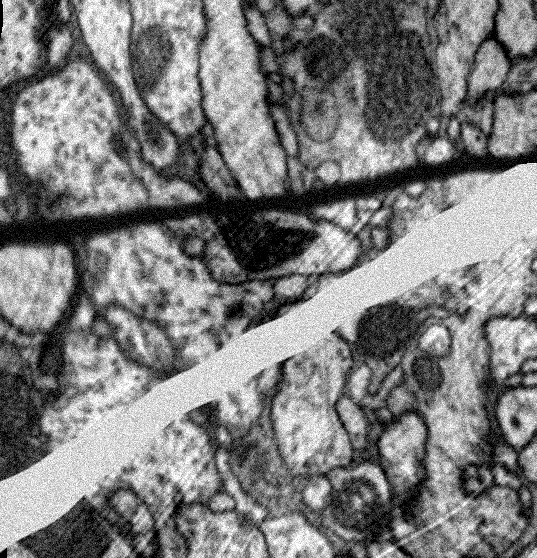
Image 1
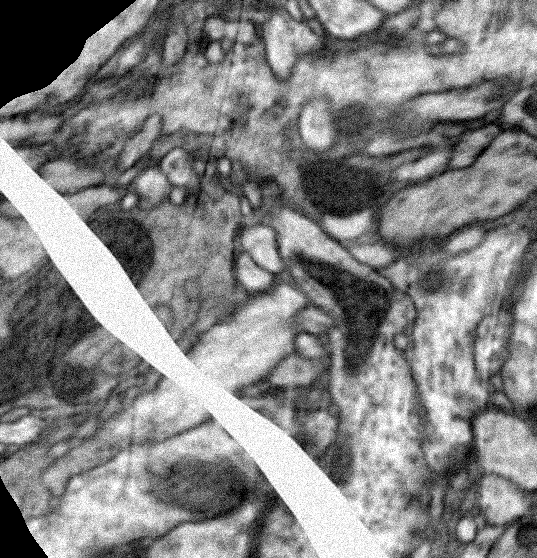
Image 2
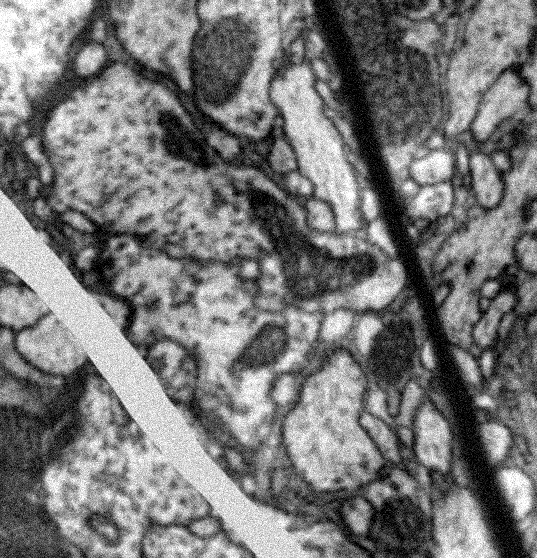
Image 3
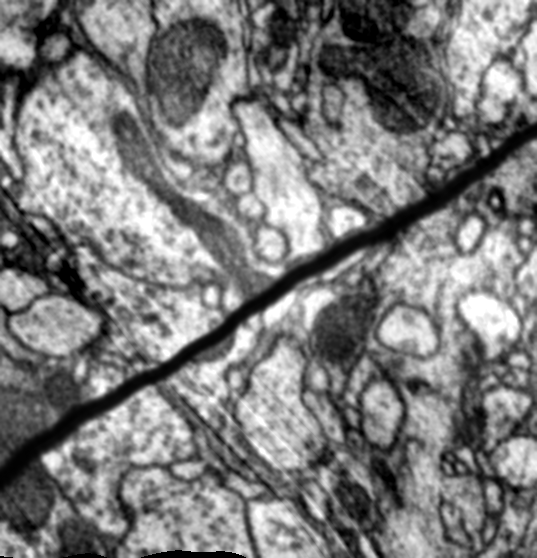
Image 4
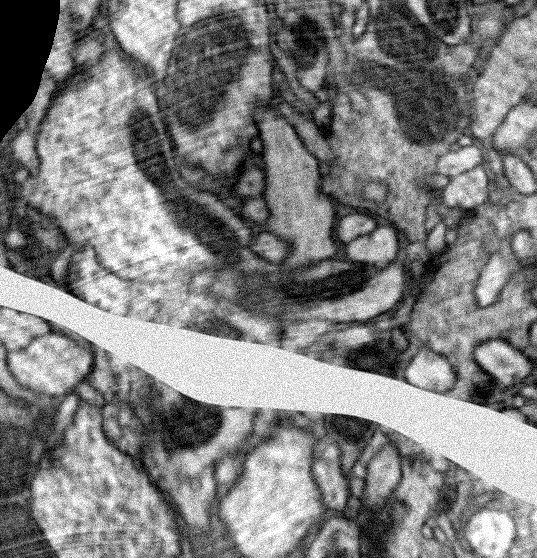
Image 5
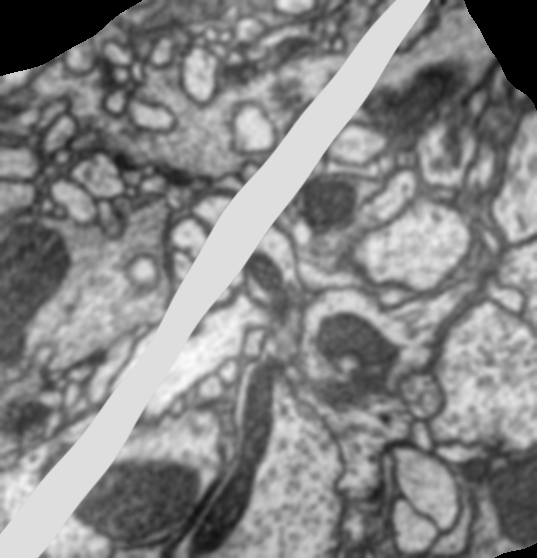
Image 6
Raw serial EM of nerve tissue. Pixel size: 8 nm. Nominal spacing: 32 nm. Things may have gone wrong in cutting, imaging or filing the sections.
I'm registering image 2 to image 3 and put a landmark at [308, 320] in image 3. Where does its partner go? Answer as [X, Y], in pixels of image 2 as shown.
[393, 274]

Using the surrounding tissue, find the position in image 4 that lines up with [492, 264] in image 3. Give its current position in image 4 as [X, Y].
[520, 201]

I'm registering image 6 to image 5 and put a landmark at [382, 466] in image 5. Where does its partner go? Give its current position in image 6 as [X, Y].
[353, 148]

